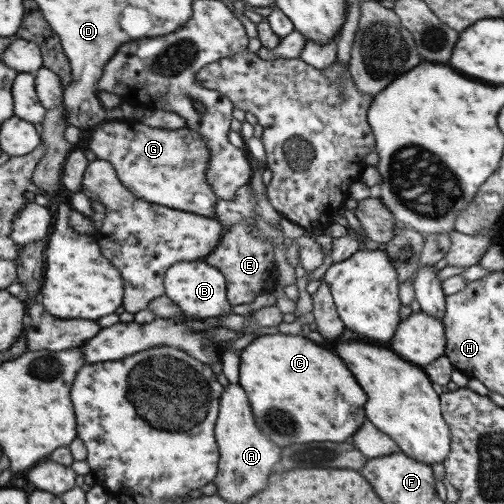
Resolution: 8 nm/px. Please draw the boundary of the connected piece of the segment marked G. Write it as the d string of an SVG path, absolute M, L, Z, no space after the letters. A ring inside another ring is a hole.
M105 120L100 127L93 129L91 138L90 151L97 159L108 161L119 181L138 198L216 219L219 198L205 177L210 149L195 130L188 127L164 130L134 120Z

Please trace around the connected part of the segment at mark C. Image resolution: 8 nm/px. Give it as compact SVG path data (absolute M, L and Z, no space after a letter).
M276 333L256 337L240 354L240 386L246 390L256 426L266 438L278 446L306 444L306 442L344 442L364 422L366 394L358 386L346 364L332 352L316 346L312 340L300 335Z

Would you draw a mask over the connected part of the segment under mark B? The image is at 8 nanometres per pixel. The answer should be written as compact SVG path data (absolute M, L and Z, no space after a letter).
M205 260L175 262L164 277L165 294L177 304L183 314L180 319L190 316L192 319L220 318L232 313L232 305L227 301L227 280L214 266Z

